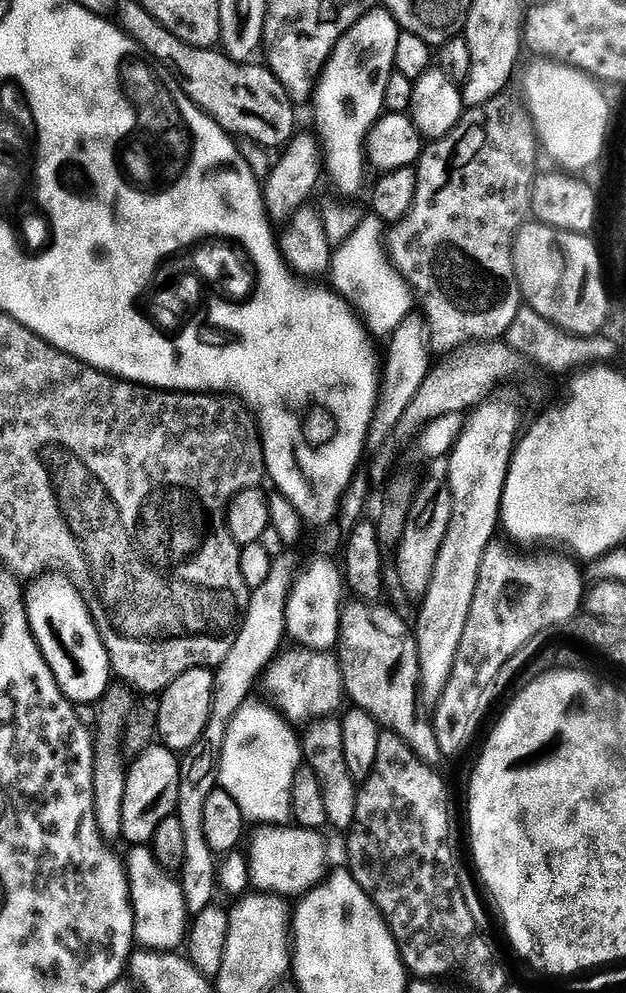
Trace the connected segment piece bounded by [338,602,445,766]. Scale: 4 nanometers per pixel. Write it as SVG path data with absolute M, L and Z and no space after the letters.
M368 602L344 604L340 613L338 659L347 699L370 714L381 729L393 732L424 764L439 765L445 759L438 746L435 727L420 720L420 659L410 624L388 608Z

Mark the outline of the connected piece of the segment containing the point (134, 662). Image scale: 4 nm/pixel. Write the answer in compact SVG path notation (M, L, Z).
M97 611L94 619L96 621L96 631L99 632L101 640L104 641L108 657L112 663L112 671L117 677L120 676L128 684L133 684L140 691L140 694L160 694L168 687L173 676L181 676L186 670L191 668L211 668L213 670L220 667L221 662L230 654L232 647L226 640L182 640L182 642L170 642L164 644L162 648L144 646L140 636L130 636L124 634L124 630L118 628L116 622L106 618L106 613Z

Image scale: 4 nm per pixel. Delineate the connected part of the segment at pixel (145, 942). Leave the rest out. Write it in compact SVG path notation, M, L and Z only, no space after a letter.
M136 846L126 856L128 873L128 895L132 898L132 913L136 934L135 943L141 949L154 952L171 952L185 943L190 927L186 919L184 892L175 875L164 873L165 865L157 860L156 853L148 846Z

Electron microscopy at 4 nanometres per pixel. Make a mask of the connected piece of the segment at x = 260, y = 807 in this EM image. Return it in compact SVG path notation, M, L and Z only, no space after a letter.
M249 702L242 705L238 714L234 714L220 751L218 784L226 790L226 794L230 794L230 798L234 798L234 802L238 802L238 810L242 810L245 821L256 820L257 825L287 825L293 819L292 783L302 767L302 740L299 735L292 733L289 721L275 707L265 704Z

